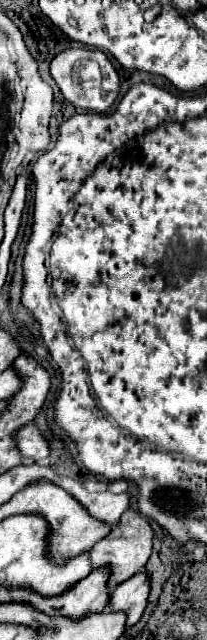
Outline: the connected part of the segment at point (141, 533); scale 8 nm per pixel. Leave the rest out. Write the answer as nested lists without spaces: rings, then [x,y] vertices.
[[[127,509],[127,513],[123,513],[121,521],[111,529],[111,533],[93,545],[91,563],[93,563],[93,567],[111,565],[113,573],[111,573],[109,583],[123,583],[125,579],[133,577],[135,573],[139,573],[145,567],[145,563],[151,555],[151,549],[153,549],[153,529],[149,525],[149,521],[141,513]]]

